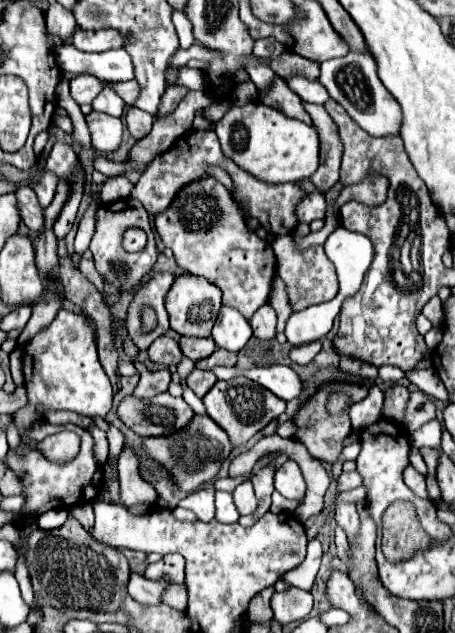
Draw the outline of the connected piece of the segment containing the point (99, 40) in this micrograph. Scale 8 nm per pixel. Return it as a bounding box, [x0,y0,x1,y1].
[74,30,124,52]

